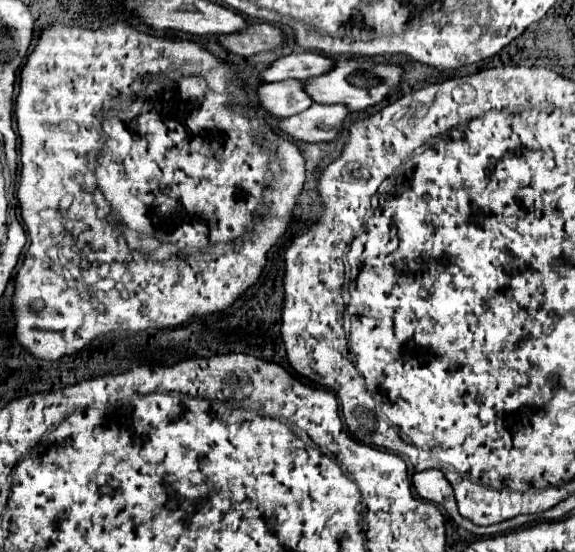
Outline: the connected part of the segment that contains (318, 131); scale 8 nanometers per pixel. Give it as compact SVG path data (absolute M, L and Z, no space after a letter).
M312 104L308 110L300 114L282 118L278 126L290 140L302 140L312 144L328 142L338 136L346 116L348 108L342 104L332 104L332 106Z

